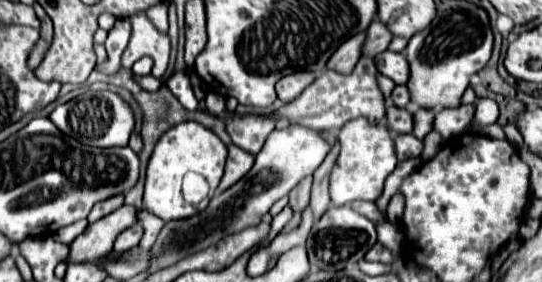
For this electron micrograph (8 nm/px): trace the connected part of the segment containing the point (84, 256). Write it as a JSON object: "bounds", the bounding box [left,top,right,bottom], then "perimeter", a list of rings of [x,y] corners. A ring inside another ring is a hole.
{"bounds":[67,205,139,263],"perimeter":[[[121,205],[113,213],[101,217],[99,221],[89,223],[89,227],[71,243],[67,263],[97,261],[99,257],[105,257],[113,249],[115,237],[127,227],[133,227],[135,223],[139,223],[139,219],[137,207],[133,205]]]}

